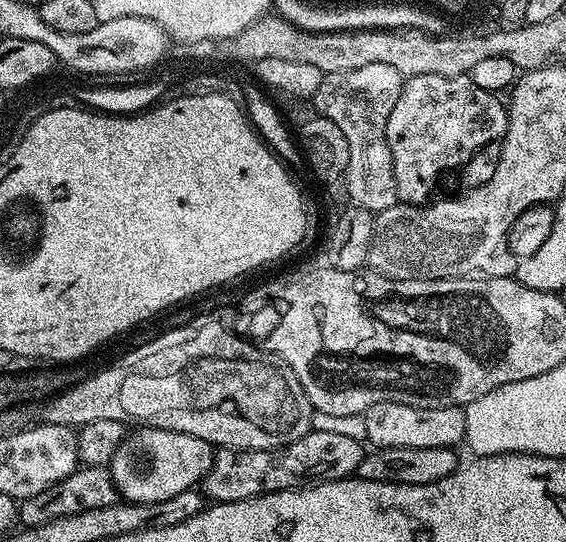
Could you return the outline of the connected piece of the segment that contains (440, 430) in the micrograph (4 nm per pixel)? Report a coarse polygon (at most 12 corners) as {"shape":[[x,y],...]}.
{"shape":[[382,402],[365,413],[375,448],[458,447],[462,406]]}

